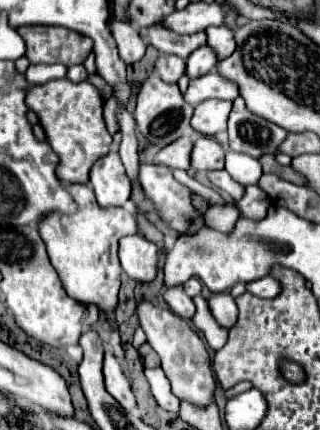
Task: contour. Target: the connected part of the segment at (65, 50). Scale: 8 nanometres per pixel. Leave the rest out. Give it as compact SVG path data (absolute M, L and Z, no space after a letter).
M29 26L17 28L19 36L27 44L27 60L31 64L65 64L75 66L85 60L85 52L91 52L93 40L67 28Z

